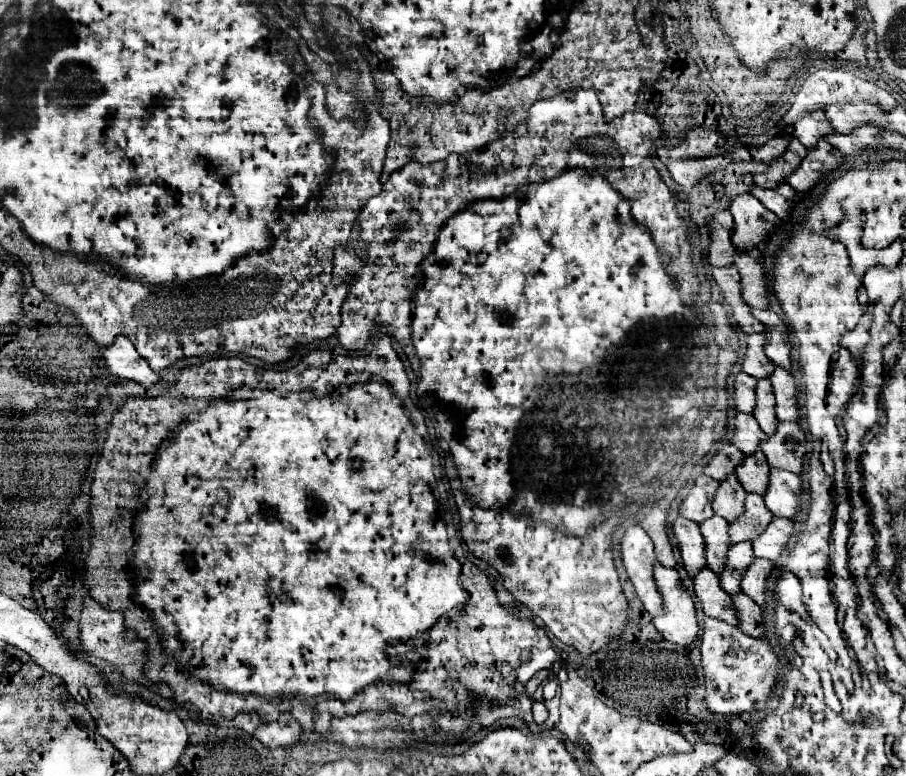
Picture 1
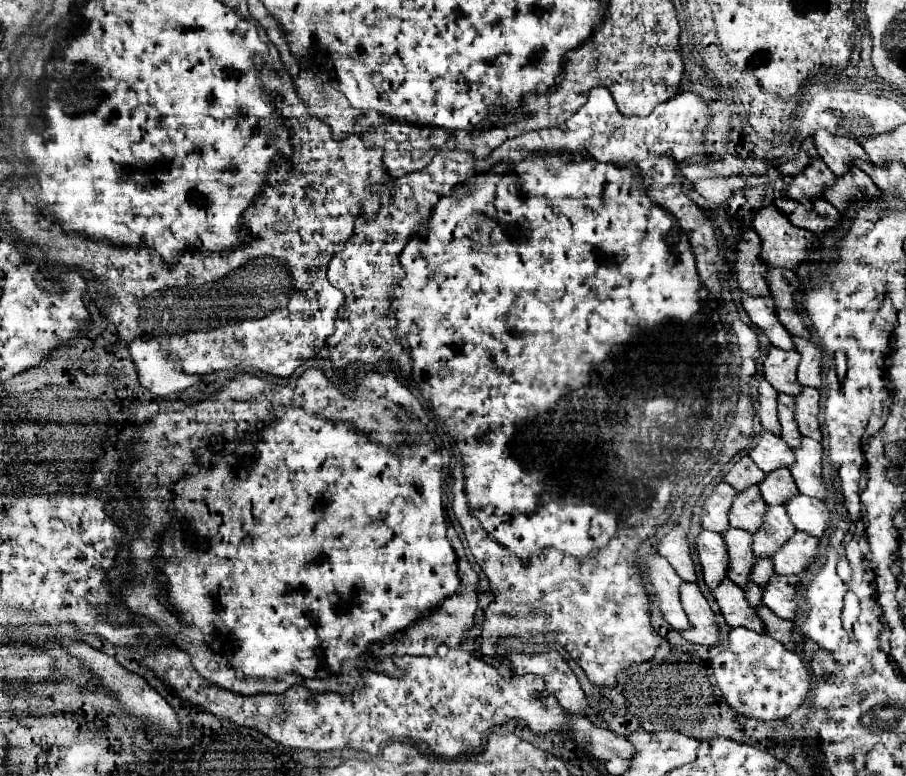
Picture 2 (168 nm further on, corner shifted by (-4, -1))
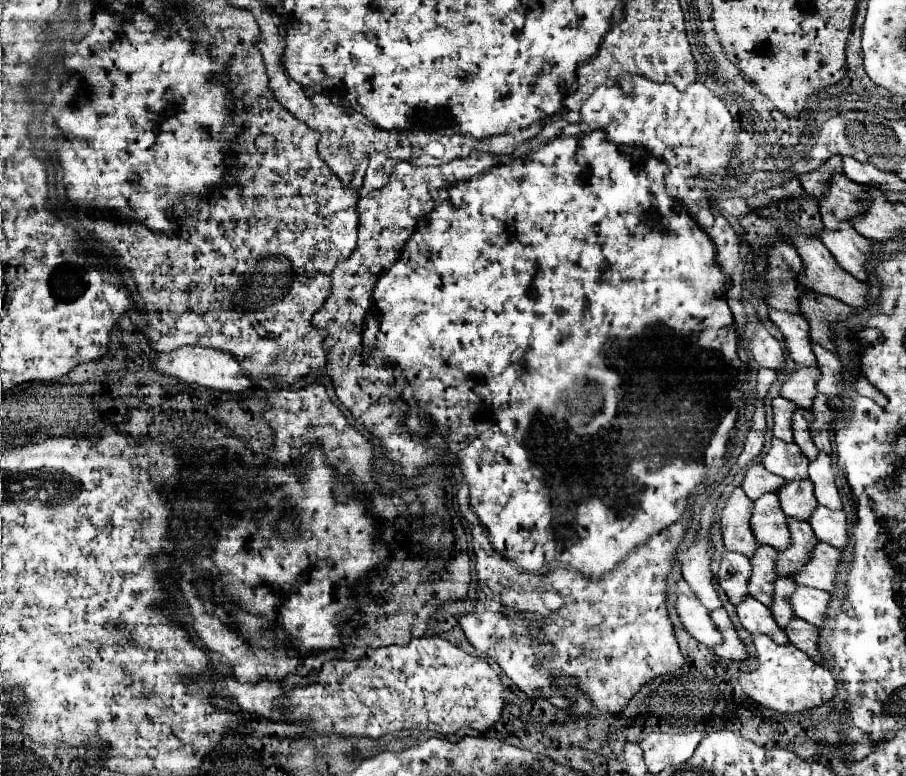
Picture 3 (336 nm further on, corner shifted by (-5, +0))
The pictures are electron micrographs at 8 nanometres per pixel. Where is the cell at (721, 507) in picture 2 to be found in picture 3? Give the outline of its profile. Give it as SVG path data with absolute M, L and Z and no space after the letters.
M736 488L720 514L720 528L726 548L744 556L752 556L758 544L754 540L752 528L748 526L748 518L752 516L752 504L754 502L744 494L744 490Z

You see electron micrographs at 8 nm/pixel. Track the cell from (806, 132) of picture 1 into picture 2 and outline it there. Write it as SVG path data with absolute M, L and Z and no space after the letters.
M819 129L813 135L813 141L819 157L823 157L823 161L835 175L847 173L847 165L853 165L855 159L867 159L859 143L847 135L833 135L825 129Z

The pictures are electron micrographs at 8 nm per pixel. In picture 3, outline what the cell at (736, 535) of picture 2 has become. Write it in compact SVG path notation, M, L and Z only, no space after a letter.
M760 544L756 554L750 558L752 578L750 578L750 596L754 596L762 604L772 604L772 580L776 580L778 572L772 568L772 560L776 560L776 550Z

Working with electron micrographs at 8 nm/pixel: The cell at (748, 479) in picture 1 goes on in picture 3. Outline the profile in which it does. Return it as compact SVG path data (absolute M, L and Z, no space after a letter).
M810 480L788 482L784 488L778 490L778 498L780 498L782 510L788 516L792 516L794 520L804 520L806 522L808 516L812 516L812 512L818 506Z

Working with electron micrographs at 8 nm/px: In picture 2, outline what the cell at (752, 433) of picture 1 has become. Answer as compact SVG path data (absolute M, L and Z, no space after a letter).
M767 431L759 435L759 443L749 451L749 457L765 473L771 473L779 467L789 467L795 461L787 443L781 437Z

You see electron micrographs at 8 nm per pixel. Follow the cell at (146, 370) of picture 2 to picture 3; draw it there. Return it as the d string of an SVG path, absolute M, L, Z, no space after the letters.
M184 346L170 354L156 354L152 356L152 364L166 376L178 378L182 382L196 382L204 388L220 390L220 392L242 392L252 386L248 374L240 368L236 356L230 352L220 352L214 348L202 348L202 346Z

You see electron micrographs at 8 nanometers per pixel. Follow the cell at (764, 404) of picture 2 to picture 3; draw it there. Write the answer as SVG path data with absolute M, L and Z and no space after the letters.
M782 396L774 398L772 402L772 410L774 410L774 436L784 440L784 442L792 442L792 408L798 408L796 404L792 404L790 400L784 400Z

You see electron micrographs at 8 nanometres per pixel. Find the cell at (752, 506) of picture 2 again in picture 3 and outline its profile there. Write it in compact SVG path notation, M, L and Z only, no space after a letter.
M764 494L754 502L750 526L760 544L768 544L776 550L788 544L788 516L782 512L776 494Z

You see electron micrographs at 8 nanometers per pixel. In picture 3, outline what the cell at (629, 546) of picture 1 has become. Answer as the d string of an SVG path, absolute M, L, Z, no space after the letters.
M684 580L678 582L678 616L690 636L694 636L698 642L706 644L710 650L714 650L716 644L722 644L724 638L720 636L720 630L716 624L712 624L710 612L700 604L698 596L688 588Z

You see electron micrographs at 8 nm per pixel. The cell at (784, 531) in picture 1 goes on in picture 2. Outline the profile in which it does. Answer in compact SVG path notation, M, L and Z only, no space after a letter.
M795 531L777 553L773 553L775 573L779 575L799 575L817 555L817 537L803 531Z

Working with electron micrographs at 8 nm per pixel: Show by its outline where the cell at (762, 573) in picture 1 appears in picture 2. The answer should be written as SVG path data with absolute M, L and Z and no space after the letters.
M773 573L763 589L763 599L761 599L763 605L767 605L781 619L793 619L797 615L797 603L795 603L797 583L799 583L797 575Z

